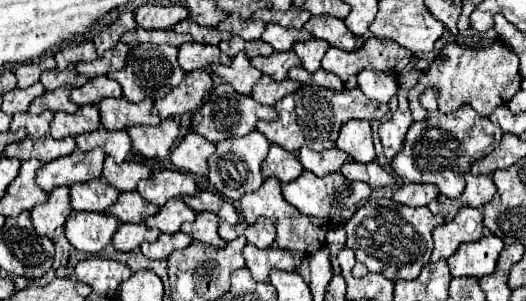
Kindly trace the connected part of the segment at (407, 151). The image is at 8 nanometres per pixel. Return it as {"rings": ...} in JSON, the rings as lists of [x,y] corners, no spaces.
{"rings":[[[462,105],[460,109],[452,111],[452,113],[440,113],[436,111],[428,111],[426,119],[422,121],[414,121],[404,137],[404,147],[402,151],[392,159],[392,169],[394,173],[404,181],[404,183],[432,183],[440,189],[440,193],[444,197],[458,197],[462,195],[466,183],[464,183],[464,175],[468,173],[470,165],[478,159],[472,153],[466,151],[464,147],[464,139],[466,133],[472,127],[482,127],[488,133],[494,135],[494,143],[500,141],[502,131],[496,123],[492,123],[486,117],[480,117],[470,105]]]}

